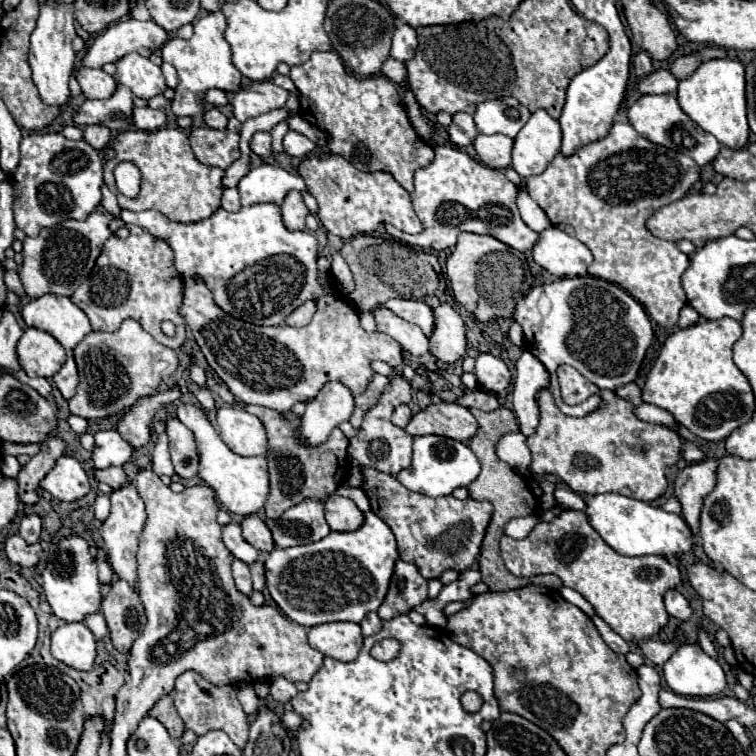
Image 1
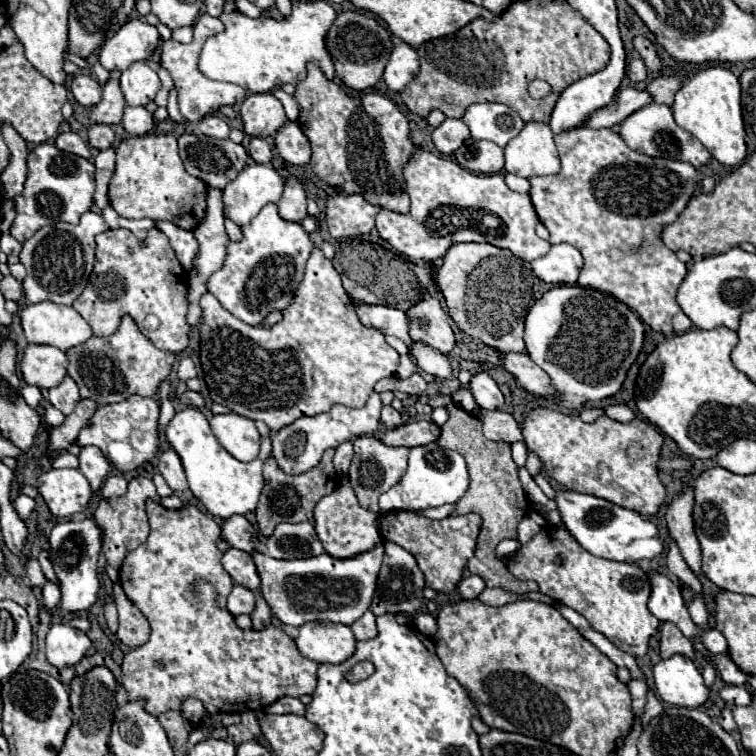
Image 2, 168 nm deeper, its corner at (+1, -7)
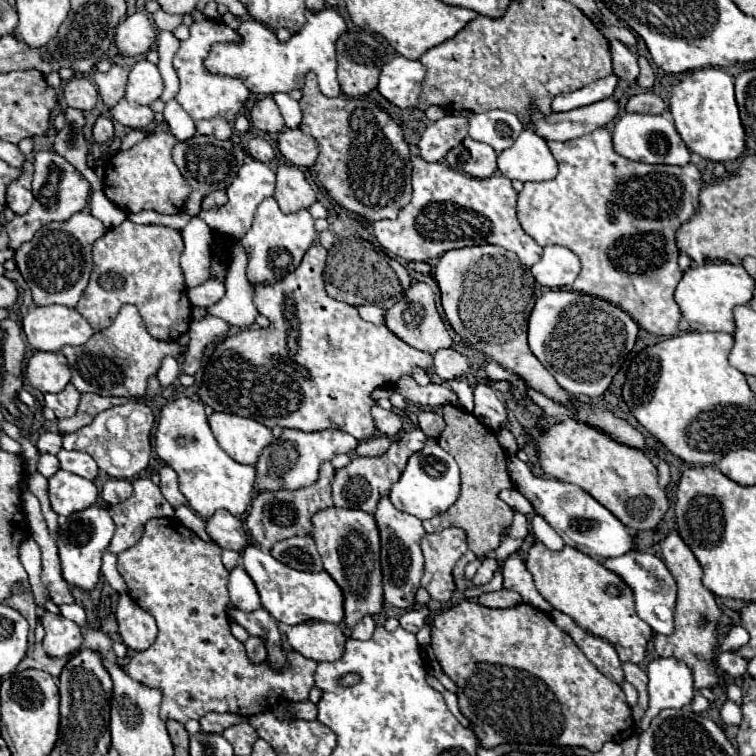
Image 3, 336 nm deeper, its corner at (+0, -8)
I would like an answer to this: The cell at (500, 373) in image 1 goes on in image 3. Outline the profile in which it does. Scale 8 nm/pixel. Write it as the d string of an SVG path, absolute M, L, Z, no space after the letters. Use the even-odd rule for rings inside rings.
M486 384L474 388L474 416L492 430L498 430L506 422L504 396Z

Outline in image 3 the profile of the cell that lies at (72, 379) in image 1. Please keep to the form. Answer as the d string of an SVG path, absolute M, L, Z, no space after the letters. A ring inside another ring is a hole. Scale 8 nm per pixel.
M68 384L58 394L46 394L46 406L52 408L58 418L74 416L76 408L78 408L78 402L80 402L80 392L72 384Z

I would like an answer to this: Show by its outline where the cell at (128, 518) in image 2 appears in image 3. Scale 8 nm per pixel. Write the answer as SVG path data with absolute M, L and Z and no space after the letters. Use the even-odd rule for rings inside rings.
M136 478L134 492L122 504L112 504L106 508L116 524L116 532L108 546L108 552L120 554L132 548L144 532L144 524L150 518L172 518L174 508L162 496L160 488L150 478Z

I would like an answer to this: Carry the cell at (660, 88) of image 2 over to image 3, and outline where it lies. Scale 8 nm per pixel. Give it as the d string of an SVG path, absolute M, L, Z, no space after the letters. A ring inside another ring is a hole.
M652 90L632 96L626 104L628 112L642 112L642 114L664 114L666 108L668 108L666 102L658 94L654 94Z

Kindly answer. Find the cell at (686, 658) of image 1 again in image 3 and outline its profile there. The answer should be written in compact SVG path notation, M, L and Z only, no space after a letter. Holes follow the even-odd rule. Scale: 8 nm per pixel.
M656 658L648 664L650 706L644 718L636 723L641 735L654 716L664 708L684 708L694 700L694 676L690 668L676 658Z

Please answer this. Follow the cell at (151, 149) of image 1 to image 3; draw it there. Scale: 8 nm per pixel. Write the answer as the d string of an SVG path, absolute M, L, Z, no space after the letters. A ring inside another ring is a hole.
M156 132L136 146L118 152L106 164L104 174L104 194L110 202L122 208L126 214L140 210L154 210L158 214L178 214L184 212L186 200L190 196L190 184L180 174L172 160L172 148L178 140L170 132Z

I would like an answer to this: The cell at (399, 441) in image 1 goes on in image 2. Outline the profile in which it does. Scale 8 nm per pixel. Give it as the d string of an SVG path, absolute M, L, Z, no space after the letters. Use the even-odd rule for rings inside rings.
M363 435L357 437L353 441L355 445L355 455L349 467L349 483L351 489L355 491L359 505L369 509L369 511L379 511L379 495L389 491L407 471L407 455L409 449L407 447L385 447L385 443L381 443L377 437L373 435Z

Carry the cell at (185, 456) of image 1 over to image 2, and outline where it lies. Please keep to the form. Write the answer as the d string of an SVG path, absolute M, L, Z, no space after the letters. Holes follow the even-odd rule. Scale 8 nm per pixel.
M167 449L165 453L159 455L159 465L157 465L157 469L159 469L159 473L165 477L167 485L169 485L175 493L189 489L185 471L183 471L181 461L177 459L177 453L175 453L173 449Z

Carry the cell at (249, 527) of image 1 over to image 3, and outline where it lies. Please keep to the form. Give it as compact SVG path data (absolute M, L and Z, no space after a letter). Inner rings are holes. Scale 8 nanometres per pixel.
M218 510L212 518L208 518L206 532L220 548L240 552L246 546L244 524L226 510Z

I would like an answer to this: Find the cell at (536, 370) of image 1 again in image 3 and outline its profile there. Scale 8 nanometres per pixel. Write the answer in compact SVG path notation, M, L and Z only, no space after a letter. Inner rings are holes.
M516 454L508 456L508 472L514 488L520 490L534 504L536 512L550 522L550 526L562 536L562 540L568 546L578 548L584 554L600 560L616 558L636 548L636 542L638 542L636 536L630 534L630 530L608 508L604 508L598 500L594 500L588 492L584 492L576 484L538 478Z

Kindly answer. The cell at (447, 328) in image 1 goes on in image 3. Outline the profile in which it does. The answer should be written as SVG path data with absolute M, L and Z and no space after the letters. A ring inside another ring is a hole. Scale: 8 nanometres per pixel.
M414 282L410 286L410 290L406 292L404 300L396 302L390 310L386 310L386 326L398 336L402 338L406 344L434 354L440 348L450 348L452 346L452 338L446 330L446 324L442 322L438 310L436 310L436 302L434 302L434 292L428 284L424 282Z

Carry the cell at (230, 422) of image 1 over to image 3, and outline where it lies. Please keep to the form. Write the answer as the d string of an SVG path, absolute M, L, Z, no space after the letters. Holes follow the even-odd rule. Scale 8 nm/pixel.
M214 412L208 422L220 448L240 464L256 464L262 450L274 440L270 428L250 418Z

